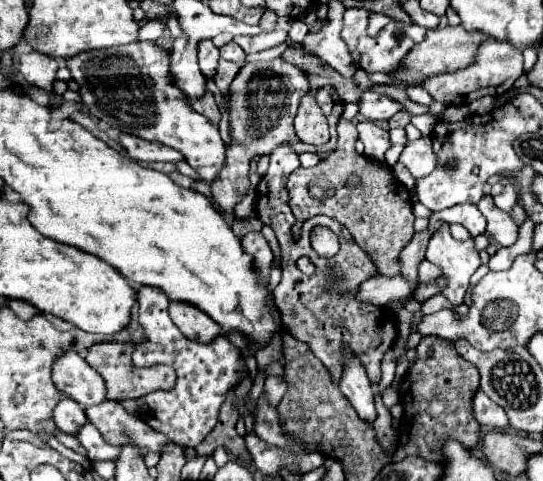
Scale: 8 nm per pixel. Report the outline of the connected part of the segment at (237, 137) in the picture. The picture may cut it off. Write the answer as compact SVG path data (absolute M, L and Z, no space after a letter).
M276 58L272 62L248 62L240 68L234 82L230 84L232 90L232 102L230 102L230 136L232 146L226 152L226 166L222 168L220 176L212 182L212 196L216 204L226 212L234 214L234 206L248 194L250 160L260 154L270 154L280 144L288 144L296 150L296 154L302 152L316 152L316 154L328 154L336 150L336 124L344 110L342 100L332 88L320 88L316 94L316 100L328 118L330 124L330 142L326 146L310 146L298 140L294 132L294 118L298 110L300 98L310 90L310 84L306 80L306 74L288 64L282 62L282 58Z

